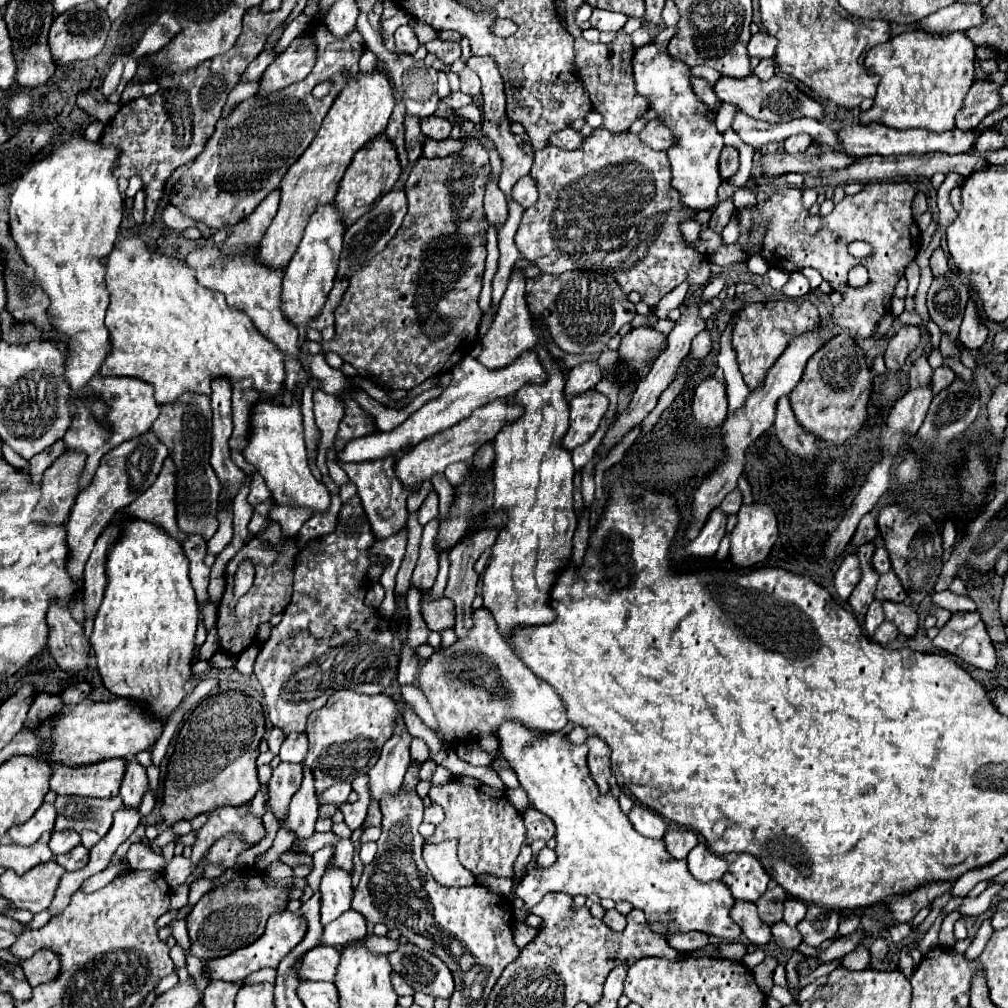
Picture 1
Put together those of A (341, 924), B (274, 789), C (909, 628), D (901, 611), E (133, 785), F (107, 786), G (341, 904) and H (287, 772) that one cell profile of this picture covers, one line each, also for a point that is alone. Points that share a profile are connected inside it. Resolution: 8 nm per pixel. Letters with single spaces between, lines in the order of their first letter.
A
B H
C D
E
F
G

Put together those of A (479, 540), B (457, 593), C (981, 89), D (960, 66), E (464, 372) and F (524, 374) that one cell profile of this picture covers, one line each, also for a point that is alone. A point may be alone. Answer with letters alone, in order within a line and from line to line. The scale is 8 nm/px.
A B
C
D
E F

